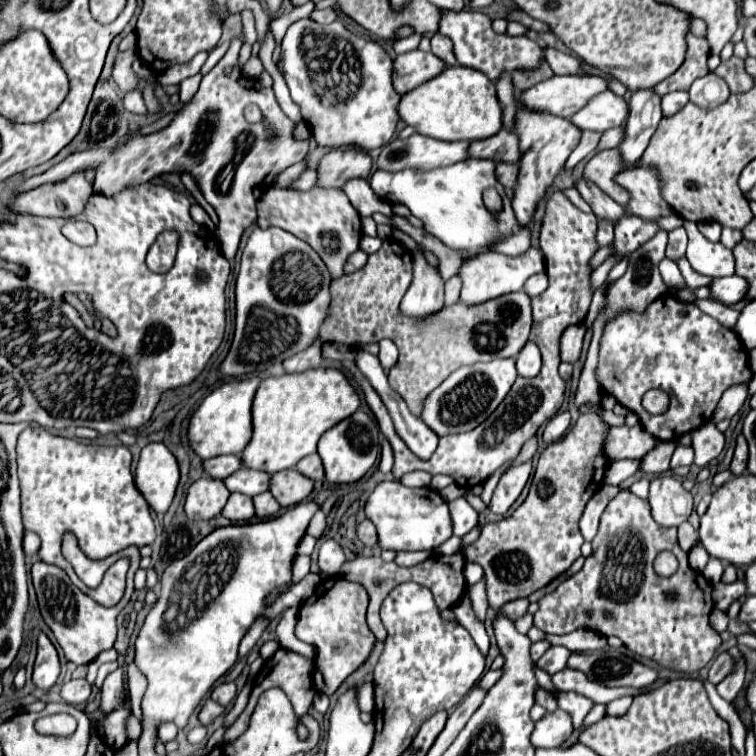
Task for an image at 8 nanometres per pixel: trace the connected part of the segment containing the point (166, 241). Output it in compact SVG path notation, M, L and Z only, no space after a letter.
M173 230L165 231L161 233L153 246L149 248L149 254L147 254L147 266L153 270L153 272L167 272L173 262L175 262L175 254L177 254L177 244L179 244L179 236L177 232Z

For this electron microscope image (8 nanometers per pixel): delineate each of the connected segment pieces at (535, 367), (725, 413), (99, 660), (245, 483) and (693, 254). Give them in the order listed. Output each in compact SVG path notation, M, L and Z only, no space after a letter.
M529 340L517 354L517 372L529 378L529 376L537 376L539 370L541 370L541 352L537 344Z
M733 386L733 388L729 388L723 394L723 398L721 398L721 402L719 402L717 410L715 410L715 420L717 422L719 420L725 420L725 418L731 420L741 410L741 406L743 406L745 400L747 400L745 386Z
M111 648L111 650L105 650L105 652L101 652L91 664L89 664L89 674L87 674L87 680L91 682L91 684L95 684L95 676L97 676L97 668L103 664L103 662L113 662L113 660L117 660L117 652Z
M239 468L233 472L233 476L227 476L223 484L227 486L229 492L239 492L245 496L257 496L269 488L269 474L259 472L259 470L249 470L249 468Z
M683 222L683 228L689 236L687 260L695 268L695 272L705 274L709 278L731 276L735 274L733 252L725 248L721 242L709 242L699 230L695 222Z

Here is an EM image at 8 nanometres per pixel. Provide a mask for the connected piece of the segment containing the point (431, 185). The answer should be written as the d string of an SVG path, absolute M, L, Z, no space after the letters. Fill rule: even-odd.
M467 158L453 166L435 168L433 172L381 172L371 178L371 188L389 204L405 204L413 216L421 218L425 230L437 236L443 244L455 250L465 250L471 256L479 256L487 246L503 236L509 236L517 226L511 200L495 174L495 162L489 159ZM495 186L503 198L503 210L491 216L483 204L483 190Z

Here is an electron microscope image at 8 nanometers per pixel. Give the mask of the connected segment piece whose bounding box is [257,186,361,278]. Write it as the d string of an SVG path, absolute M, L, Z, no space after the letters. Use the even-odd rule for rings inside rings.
M271 186L257 202L257 226L259 228L277 226L305 240L323 258L333 278L339 278L343 274L345 260L359 248L361 240L361 218L357 210L351 206L345 192L337 188L331 190L313 188L309 192L293 192Z

